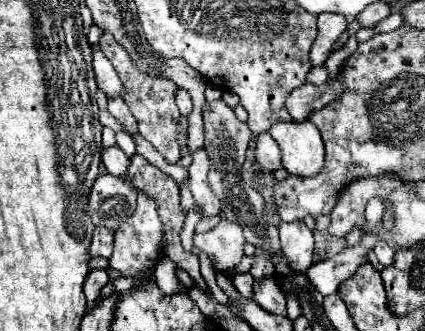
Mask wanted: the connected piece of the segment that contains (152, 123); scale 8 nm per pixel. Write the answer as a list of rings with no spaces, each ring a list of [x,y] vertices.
[[[104,33],[100,37],[100,49],[110,60],[110,63],[116,67],[116,71],[124,83],[124,101],[138,121],[140,135],[144,139],[148,139],[168,163],[178,163],[180,147],[176,143],[176,131],[178,131],[180,113],[178,113],[176,97],[174,97],[178,87],[170,79],[156,79],[156,77],[150,77],[150,75],[138,71],[138,67],[132,63],[128,53],[114,41],[114,37],[110,33]]]

